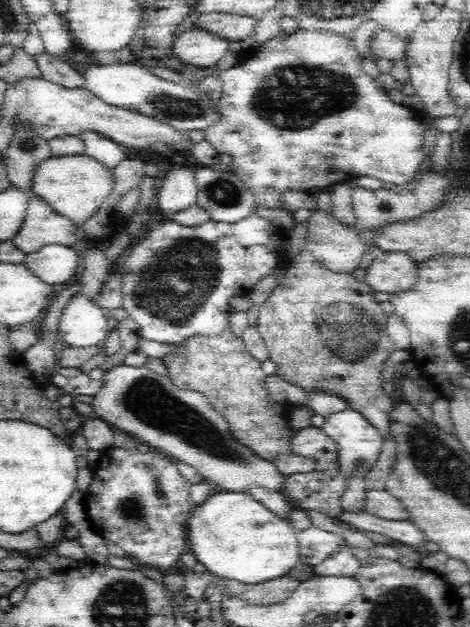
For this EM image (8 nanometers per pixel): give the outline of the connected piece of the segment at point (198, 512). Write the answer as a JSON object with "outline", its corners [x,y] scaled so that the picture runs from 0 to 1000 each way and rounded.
{"outline":[[[457,781],[406,815],[398,831],[400,879],[440,911],[477,923],[545,933],[617,914],[638,896],[634,848],[613,831],[519,785]]]}

